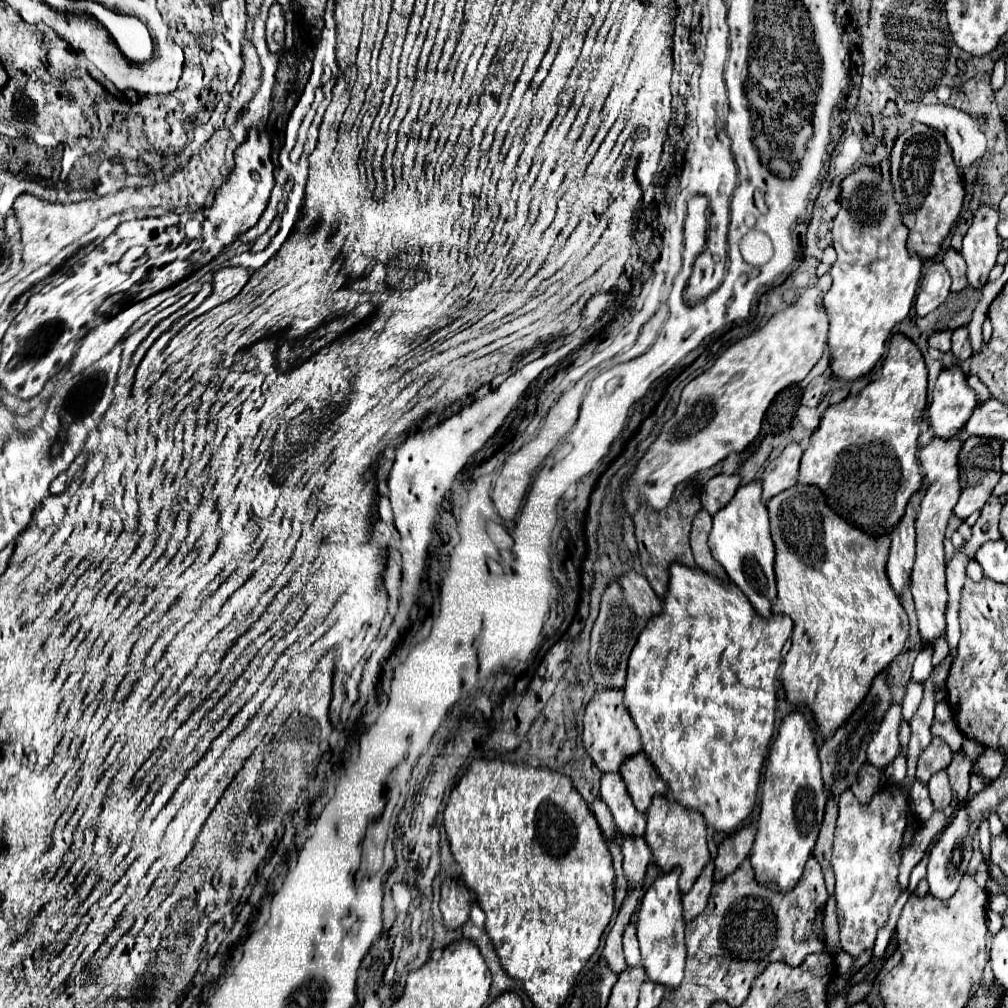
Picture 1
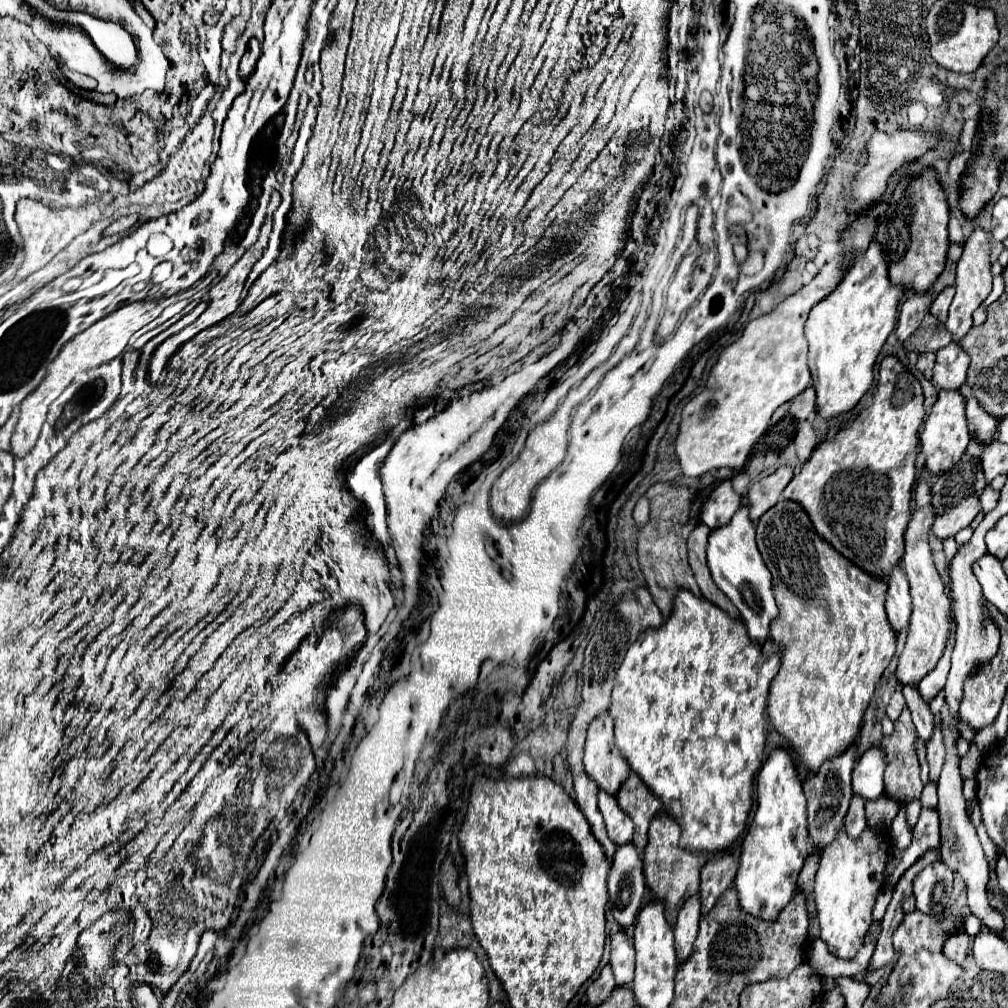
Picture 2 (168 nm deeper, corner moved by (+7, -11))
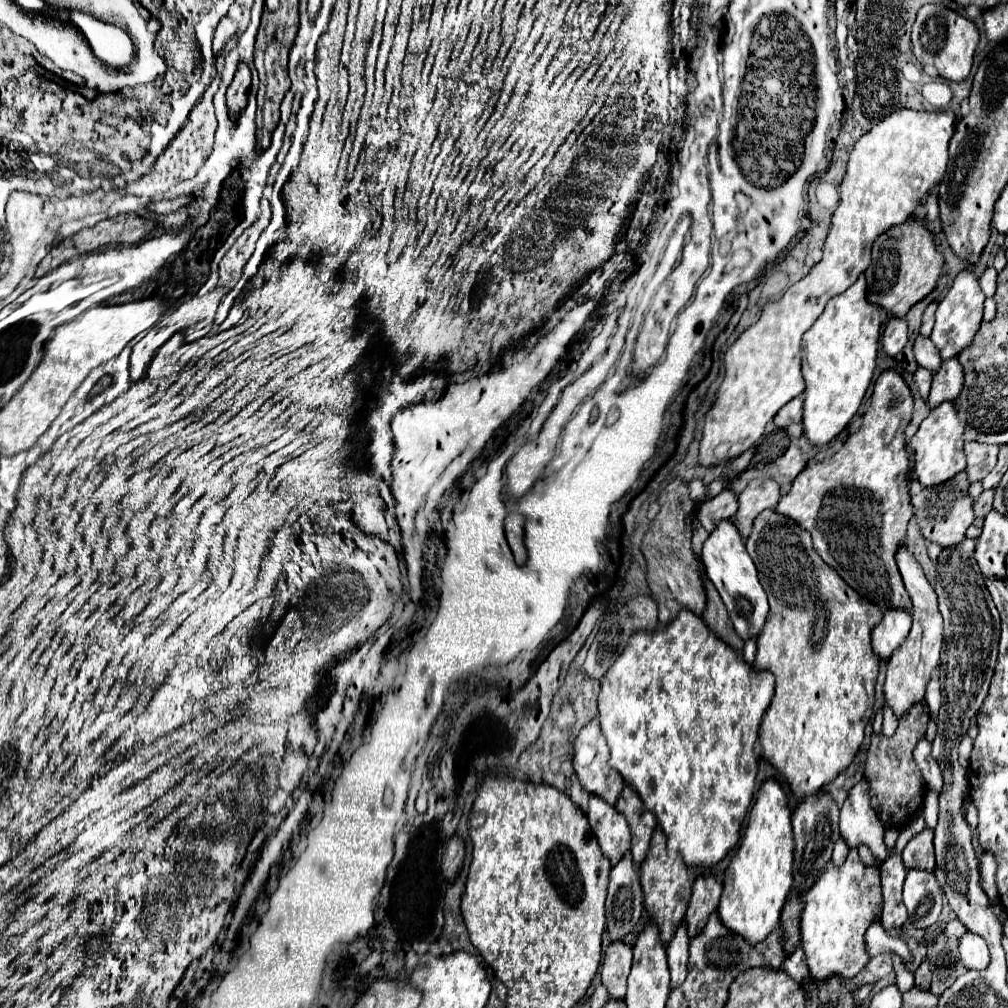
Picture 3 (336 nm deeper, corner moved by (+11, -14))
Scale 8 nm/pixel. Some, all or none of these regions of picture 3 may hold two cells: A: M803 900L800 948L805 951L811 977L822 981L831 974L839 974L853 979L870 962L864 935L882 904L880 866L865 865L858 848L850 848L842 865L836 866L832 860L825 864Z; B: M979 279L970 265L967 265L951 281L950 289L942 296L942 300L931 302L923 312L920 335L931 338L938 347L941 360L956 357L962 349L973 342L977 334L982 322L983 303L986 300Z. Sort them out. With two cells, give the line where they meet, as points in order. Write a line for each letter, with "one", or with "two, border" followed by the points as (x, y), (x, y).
A: one
B: two, border (938, 302), (935, 319), (930, 336)

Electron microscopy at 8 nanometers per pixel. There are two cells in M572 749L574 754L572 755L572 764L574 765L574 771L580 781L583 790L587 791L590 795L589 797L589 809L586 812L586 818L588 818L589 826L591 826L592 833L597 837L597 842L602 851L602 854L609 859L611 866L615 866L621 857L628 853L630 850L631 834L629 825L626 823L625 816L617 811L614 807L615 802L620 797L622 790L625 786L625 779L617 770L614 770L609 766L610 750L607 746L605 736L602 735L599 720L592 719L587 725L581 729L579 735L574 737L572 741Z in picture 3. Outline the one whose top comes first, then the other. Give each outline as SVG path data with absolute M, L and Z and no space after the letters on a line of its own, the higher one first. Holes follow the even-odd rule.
M592 719L581 729L579 735L572 741L572 749L574 750L572 764L583 790L602 797L609 805L615 805L626 783L623 776L609 766L610 750L605 736L602 735L599 720Z
M591 794L586 818L602 854L615 866L630 850L631 834L625 816L602 797Z

